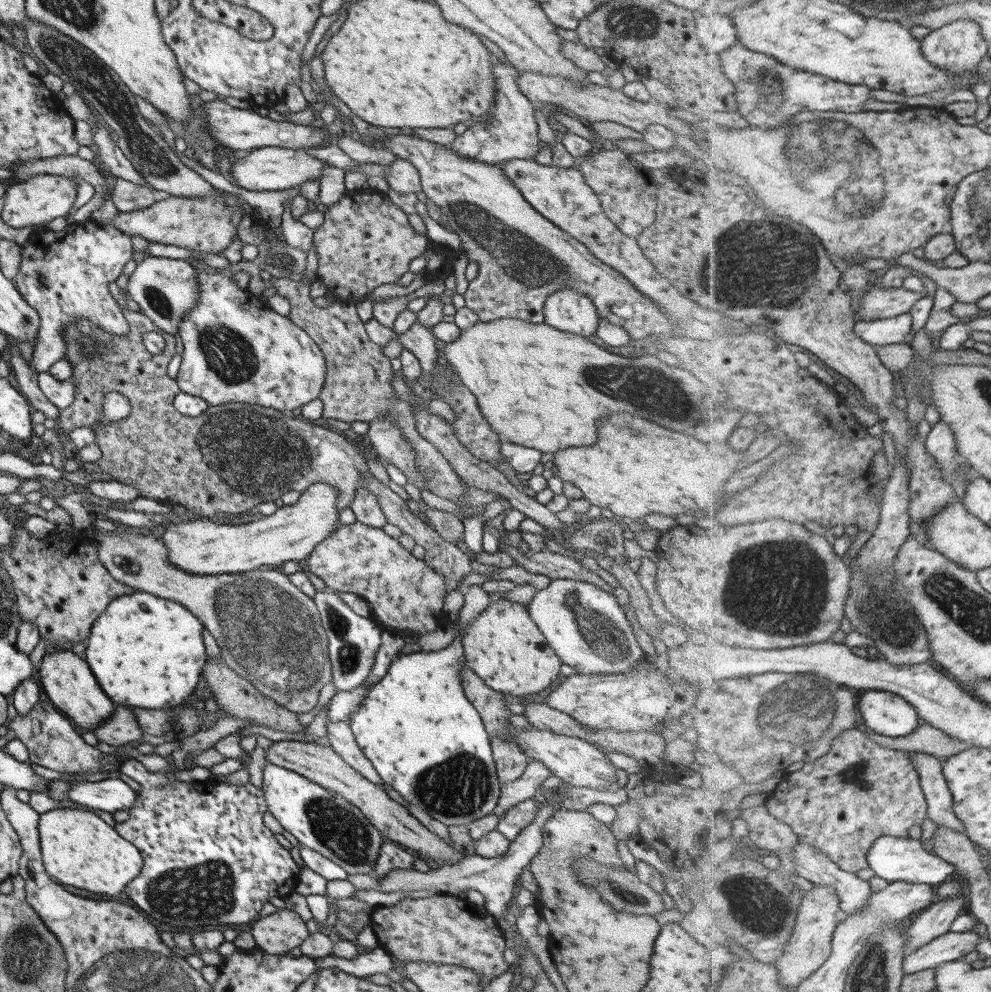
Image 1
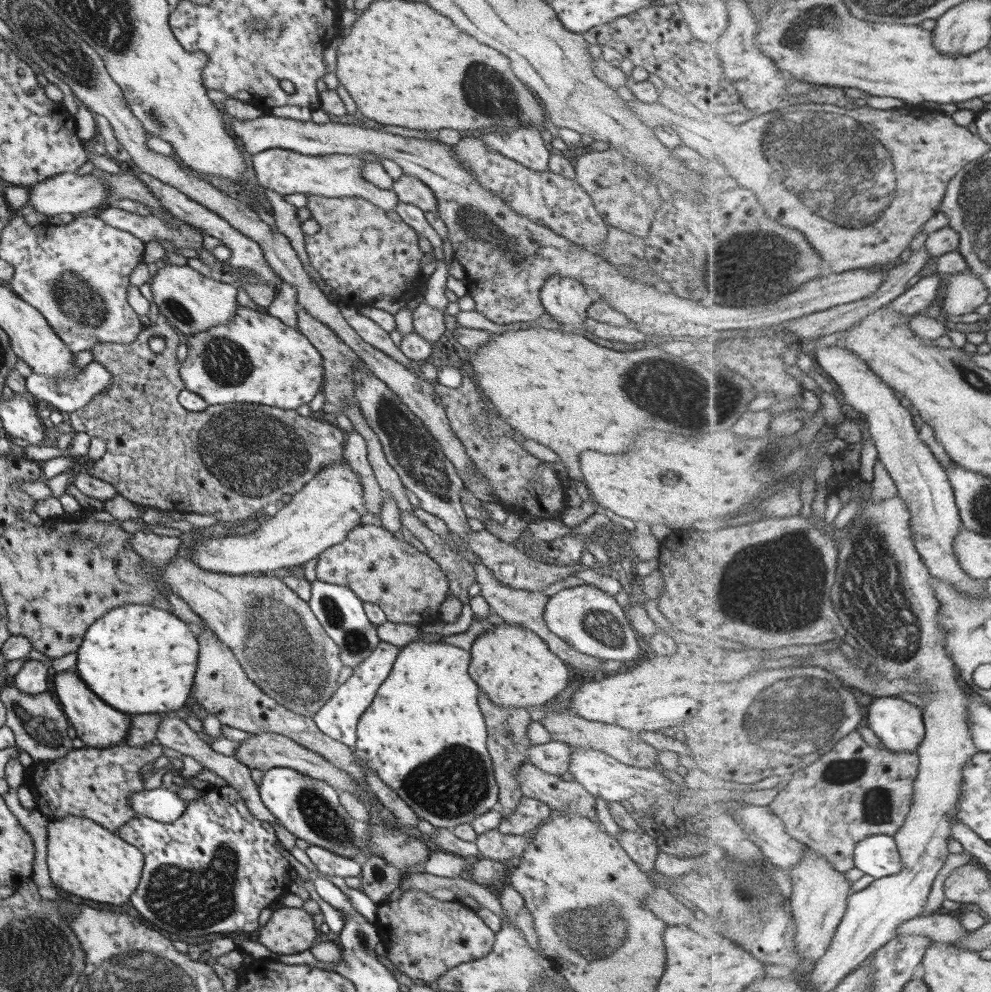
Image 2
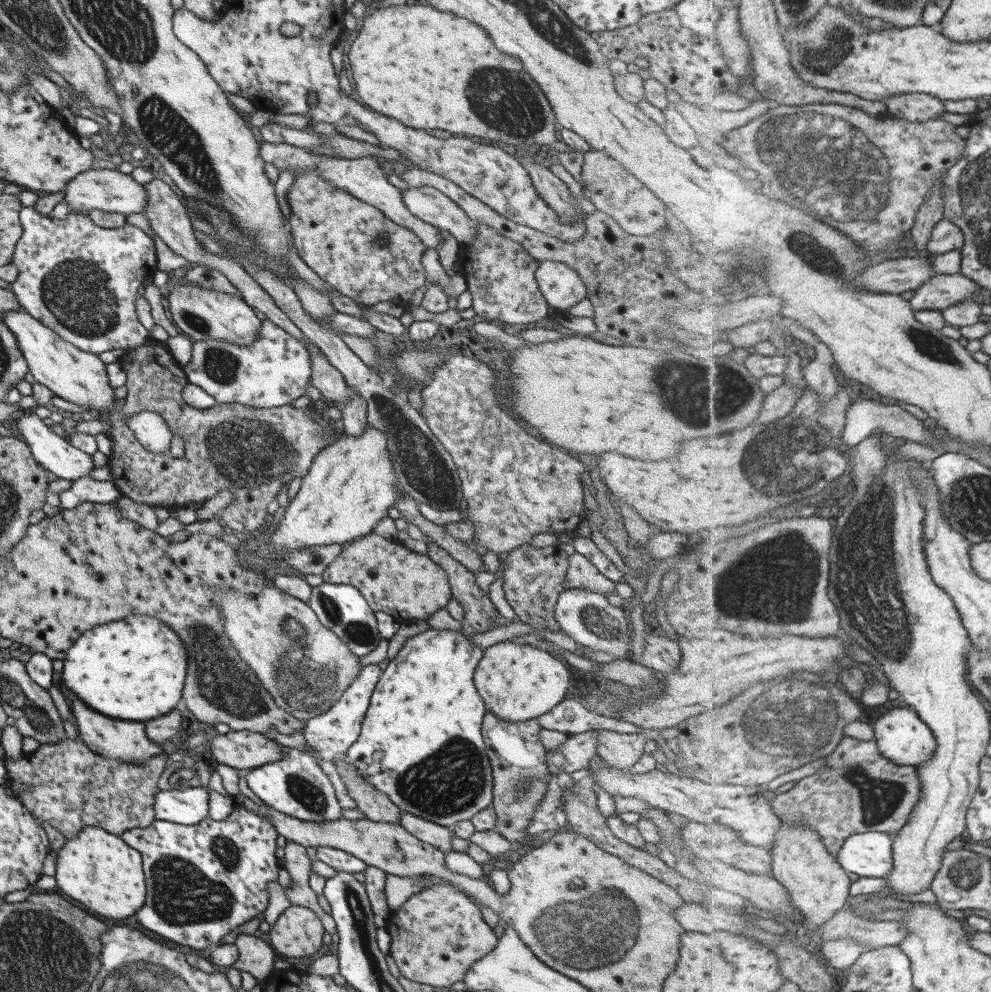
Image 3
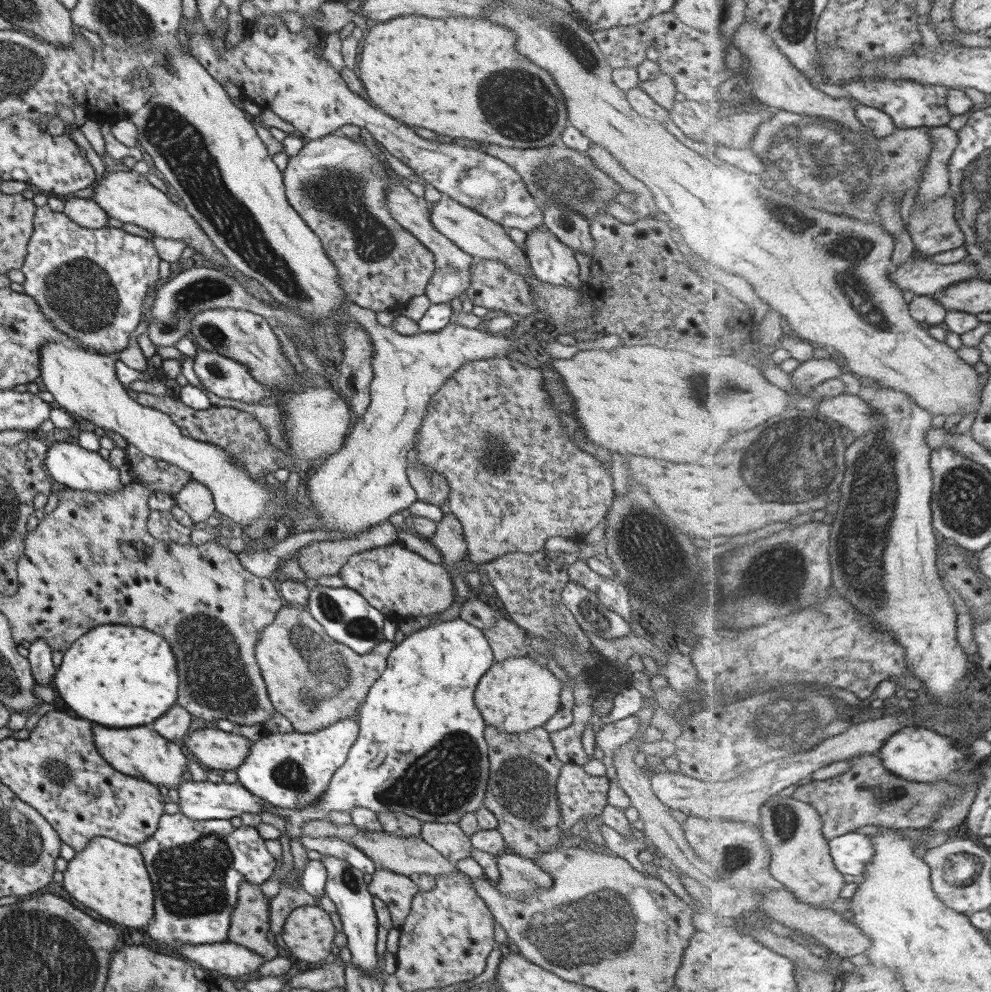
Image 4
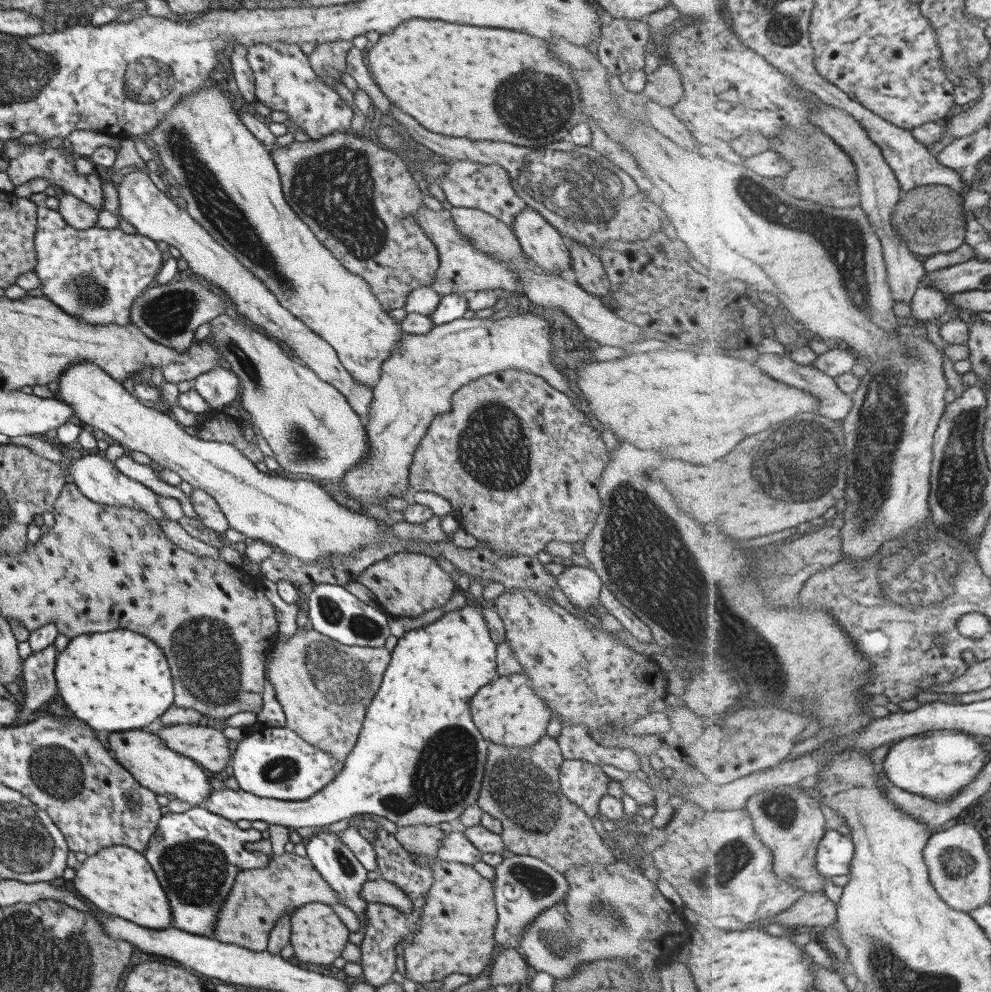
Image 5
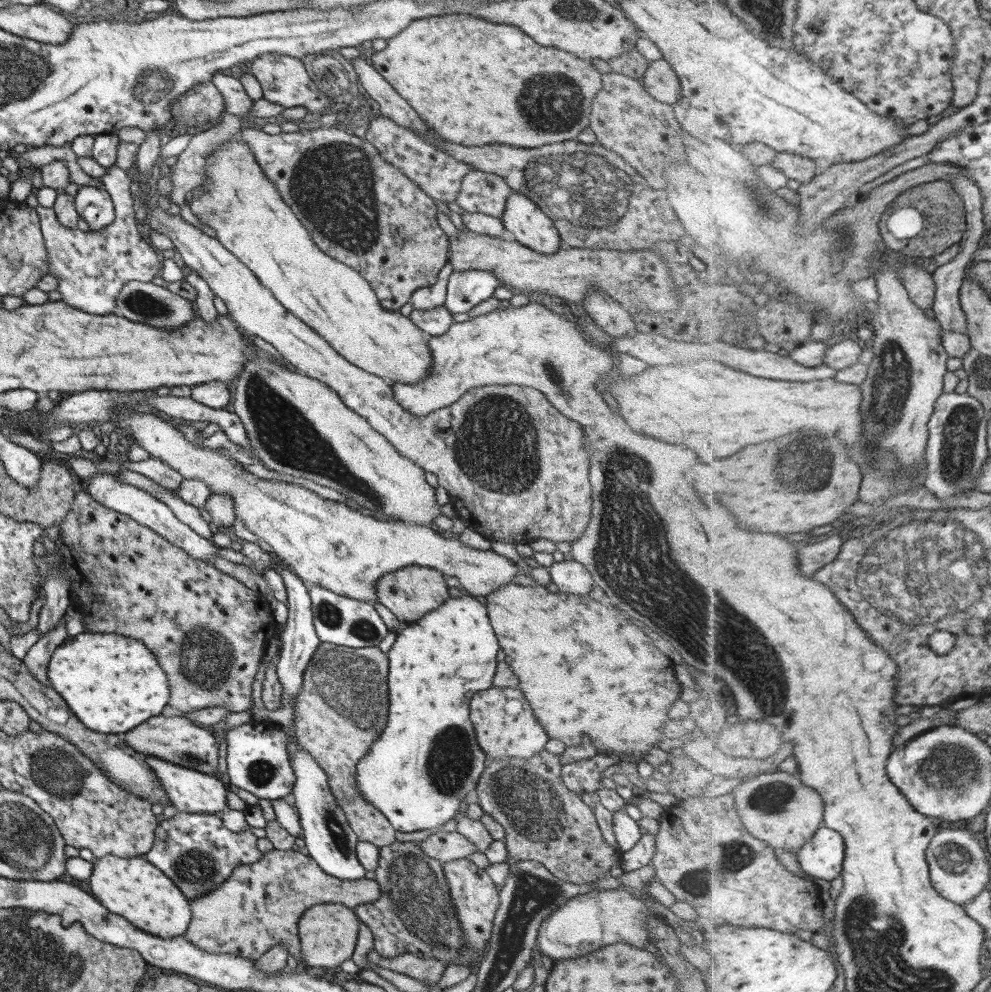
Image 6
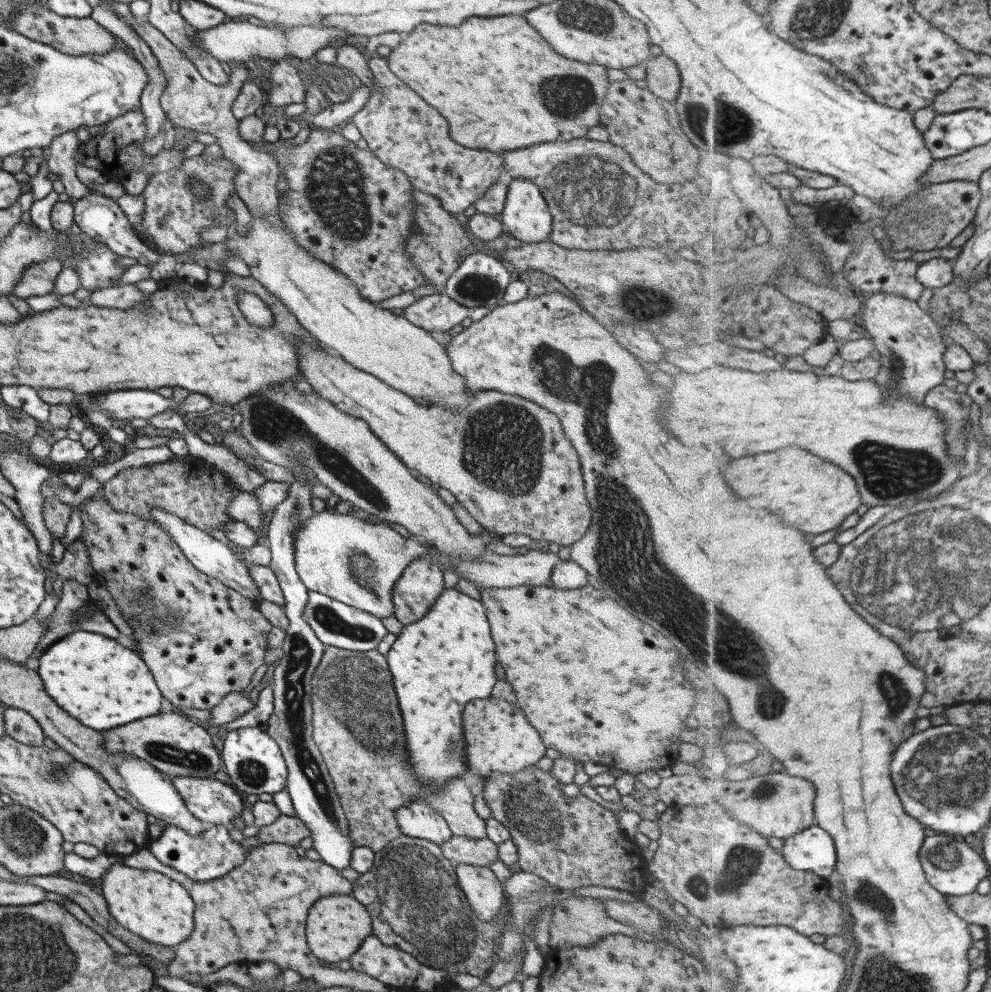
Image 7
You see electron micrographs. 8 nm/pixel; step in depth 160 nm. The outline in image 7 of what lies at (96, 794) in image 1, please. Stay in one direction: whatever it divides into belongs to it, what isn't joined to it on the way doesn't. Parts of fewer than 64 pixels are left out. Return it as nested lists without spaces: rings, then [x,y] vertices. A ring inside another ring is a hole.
[[[447,588],[427,609],[423,618],[404,626],[384,654],[405,726],[406,767],[425,792],[436,793],[451,777],[461,777],[468,771],[469,766],[464,763],[464,740],[459,738],[459,722],[463,706],[473,698],[487,698],[495,684],[495,656],[489,636],[483,605],[463,592]],[[424,798],[400,806],[394,813],[401,835],[408,838],[428,840],[439,846],[452,836],[446,822]]]

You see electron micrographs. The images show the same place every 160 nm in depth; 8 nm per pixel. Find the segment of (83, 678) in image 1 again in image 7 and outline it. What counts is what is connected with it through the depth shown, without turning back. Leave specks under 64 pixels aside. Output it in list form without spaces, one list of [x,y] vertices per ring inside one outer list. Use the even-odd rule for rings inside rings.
[[[174,776],[171,778],[175,790],[183,799],[185,808],[204,824],[229,825],[234,818],[237,818],[245,805],[239,793],[230,785],[217,781],[213,777],[193,778],[192,776]]]

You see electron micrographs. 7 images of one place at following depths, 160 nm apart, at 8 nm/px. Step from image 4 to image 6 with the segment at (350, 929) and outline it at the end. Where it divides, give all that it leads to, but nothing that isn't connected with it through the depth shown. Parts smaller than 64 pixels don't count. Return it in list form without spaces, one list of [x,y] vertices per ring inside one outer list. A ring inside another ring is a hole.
[[[297,742],[287,746],[289,766],[295,775],[289,800],[298,814],[300,835],[309,856],[328,875],[341,880],[357,880],[366,870],[356,859],[358,840],[347,822],[342,808],[336,803],[326,774],[317,761]]]

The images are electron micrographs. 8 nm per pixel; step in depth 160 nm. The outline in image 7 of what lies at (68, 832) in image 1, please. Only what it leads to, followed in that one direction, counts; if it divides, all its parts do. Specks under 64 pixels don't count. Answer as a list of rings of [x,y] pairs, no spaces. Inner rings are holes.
[[[122,861],[114,862],[103,877],[101,892],[109,914],[125,930],[153,944],[174,948],[187,940],[194,929],[194,902],[187,886],[153,870],[129,868]]]

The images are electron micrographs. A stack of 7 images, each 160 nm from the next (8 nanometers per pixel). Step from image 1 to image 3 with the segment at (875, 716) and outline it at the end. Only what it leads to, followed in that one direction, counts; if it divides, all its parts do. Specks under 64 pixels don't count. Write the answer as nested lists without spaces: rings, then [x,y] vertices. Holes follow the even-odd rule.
[[[893,707],[879,716],[874,722],[875,742],[886,756],[886,761],[901,766],[922,766],[934,758],[938,750],[938,740],[929,725],[921,720],[918,712],[909,708]]]

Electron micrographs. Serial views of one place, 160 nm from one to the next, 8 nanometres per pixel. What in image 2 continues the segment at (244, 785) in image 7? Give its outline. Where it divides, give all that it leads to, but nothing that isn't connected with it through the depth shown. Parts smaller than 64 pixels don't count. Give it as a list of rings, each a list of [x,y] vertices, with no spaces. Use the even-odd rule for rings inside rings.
[[[378,641],[376,647],[365,660],[362,660],[353,670],[352,675],[337,686],[333,695],[312,716],[315,726],[329,738],[353,749],[356,743],[356,728],[359,717],[366,711],[375,697],[377,688],[384,682],[391,670],[393,661],[401,646],[393,646],[388,642]],[[295,769],[263,771],[258,795],[278,824],[309,845],[322,846],[343,858],[355,860],[368,852],[369,822],[354,820],[337,801],[339,791],[325,781],[299,774]]]

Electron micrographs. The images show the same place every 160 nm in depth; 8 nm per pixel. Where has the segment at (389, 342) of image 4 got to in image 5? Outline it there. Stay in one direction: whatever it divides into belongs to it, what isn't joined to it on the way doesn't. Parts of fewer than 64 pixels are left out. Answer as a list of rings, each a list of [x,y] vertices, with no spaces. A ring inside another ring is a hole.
[[[531,308],[525,314],[519,313],[516,316],[508,314],[499,319],[492,319],[491,316],[484,319],[459,317],[451,320],[450,323],[435,325],[425,334],[404,333],[402,338],[396,342],[396,351],[391,351],[389,358],[380,366],[379,380],[372,387],[370,411],[367,419],[364,420],[370,452],[360,464],[346,470],[342,482],[337,483],[338,487],[340,489],[343,487],[343,492],[349,496],[349,500],[358,502],[360,506],[362,504],[378,505],[379,498],[383,496],[408,499],[407,490],[411,490],[408,484],[408,466],[412,461],[413,451],[419,439],[425,434],[435,415],[450,411],[450,398],[456,390],[469,383],[470,380],[475,380],[485,374],[510,368],[522,370],[541,376],[549,386],[563,392],[565,396],[577,398],[577,394],[573,394],[567,388],[567,376],[563,372],[557,372],[559,368],[551,362],[553,342],[549,339],[549,328],[549,322],[545,320],[542,312]]]

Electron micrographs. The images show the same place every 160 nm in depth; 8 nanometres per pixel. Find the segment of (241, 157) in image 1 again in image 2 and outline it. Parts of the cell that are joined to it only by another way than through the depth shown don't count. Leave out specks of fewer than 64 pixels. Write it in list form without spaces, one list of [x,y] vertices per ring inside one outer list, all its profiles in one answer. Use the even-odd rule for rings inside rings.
[[[268,149],[252,156],[252,167],[259,186],[277,194],[310,194],[327,198],[362,198],[373,207],[394,211],[398,198],[391,189],[380,189],[362,175],[364,160],[359,155],[304,156],[286,149]]]

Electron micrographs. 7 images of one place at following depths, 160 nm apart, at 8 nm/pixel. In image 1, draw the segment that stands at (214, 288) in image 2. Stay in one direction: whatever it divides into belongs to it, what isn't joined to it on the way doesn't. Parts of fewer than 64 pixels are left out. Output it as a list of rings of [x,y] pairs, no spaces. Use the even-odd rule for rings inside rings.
[[[149,255],[137,263],[128,276],[126,291],[133,302],[139,305],[139,312],[150,318],[157,328],[173,335],[178,332],[182,316],[196,306],[199,283],[196,270],[186,260]]]

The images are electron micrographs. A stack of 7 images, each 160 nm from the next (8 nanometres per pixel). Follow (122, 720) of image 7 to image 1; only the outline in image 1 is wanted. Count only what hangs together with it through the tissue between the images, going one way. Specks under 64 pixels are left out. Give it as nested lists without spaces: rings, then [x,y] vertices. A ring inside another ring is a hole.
[[[137,591],[119,596],[107,604],[105,611],[90,628],[83,659],[89,665],[99,688],[115,704],[151,710],[173,707],[183,704],[185,698],[192,699],[191,692],[194,692],[193,688],[199,682],[206,659],[201,642],[203,629],[201,622],[183,605]]]

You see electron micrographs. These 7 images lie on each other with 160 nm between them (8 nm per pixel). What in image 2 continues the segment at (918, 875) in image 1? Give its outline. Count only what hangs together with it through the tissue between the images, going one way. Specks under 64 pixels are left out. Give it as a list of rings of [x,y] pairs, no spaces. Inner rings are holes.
[[[889,835],[870,836],[857,844],[854,859],[858,869],[876,879],[897,874],[903,868],[899,844]]]

